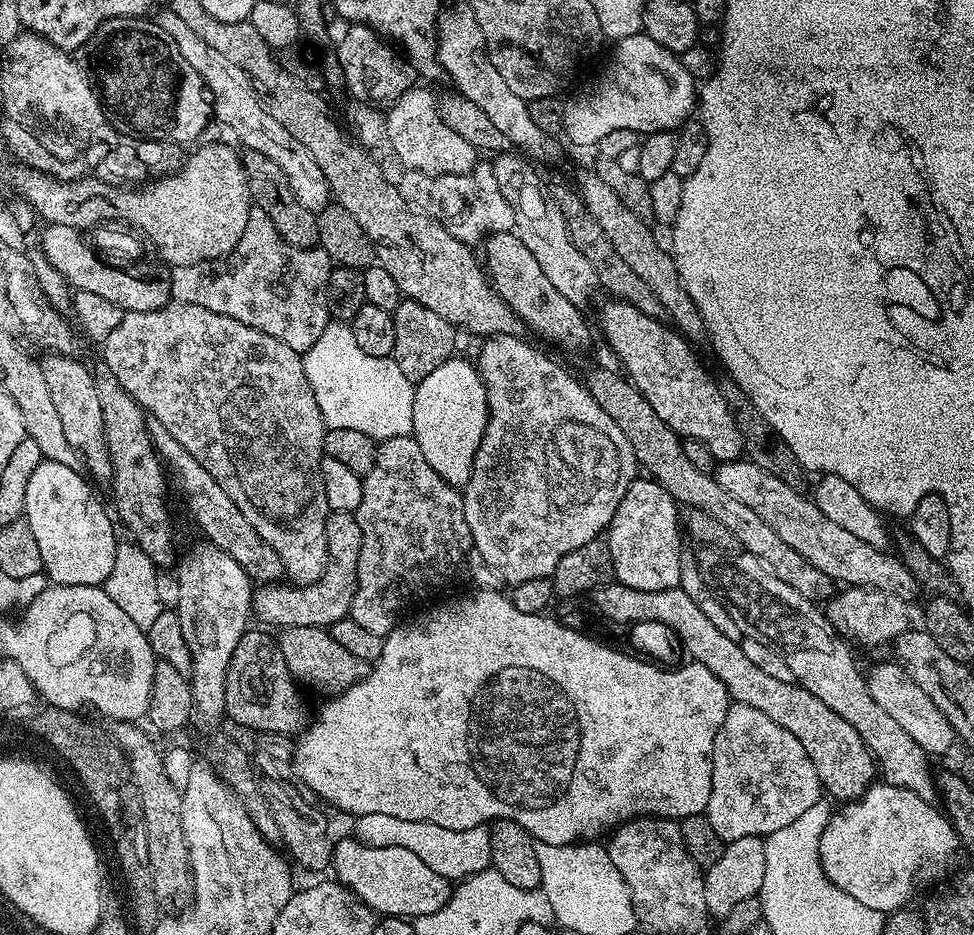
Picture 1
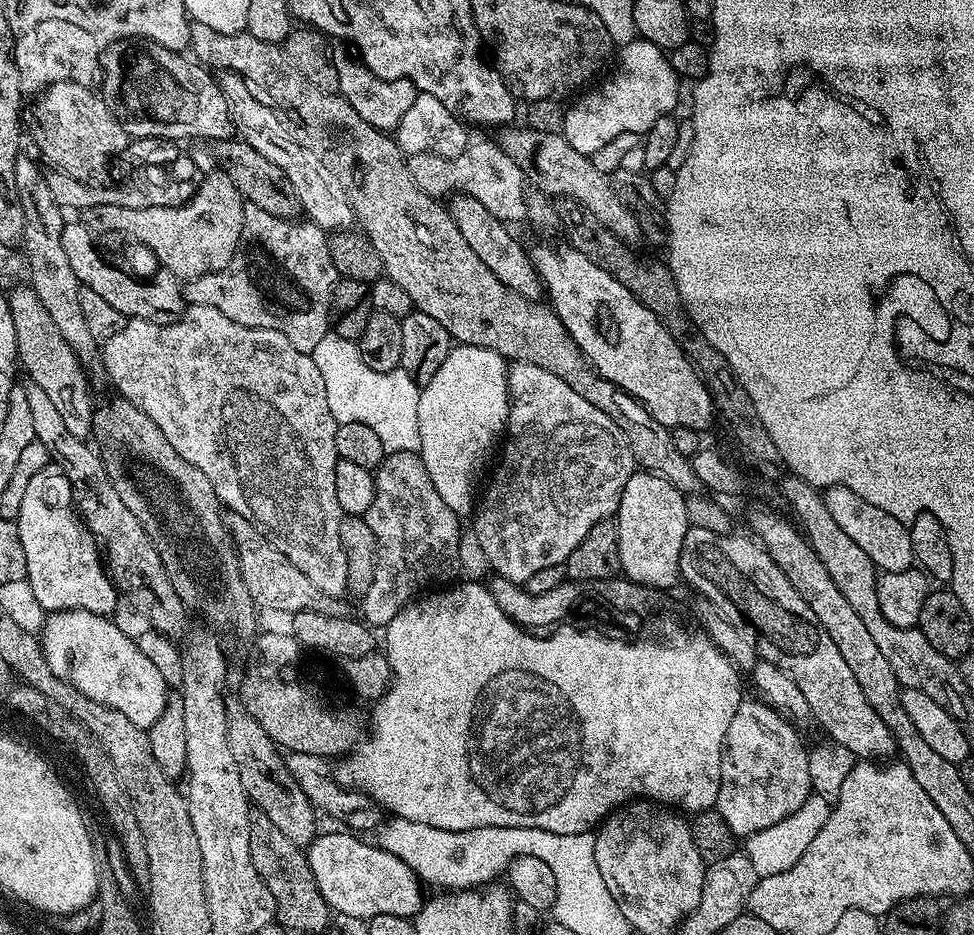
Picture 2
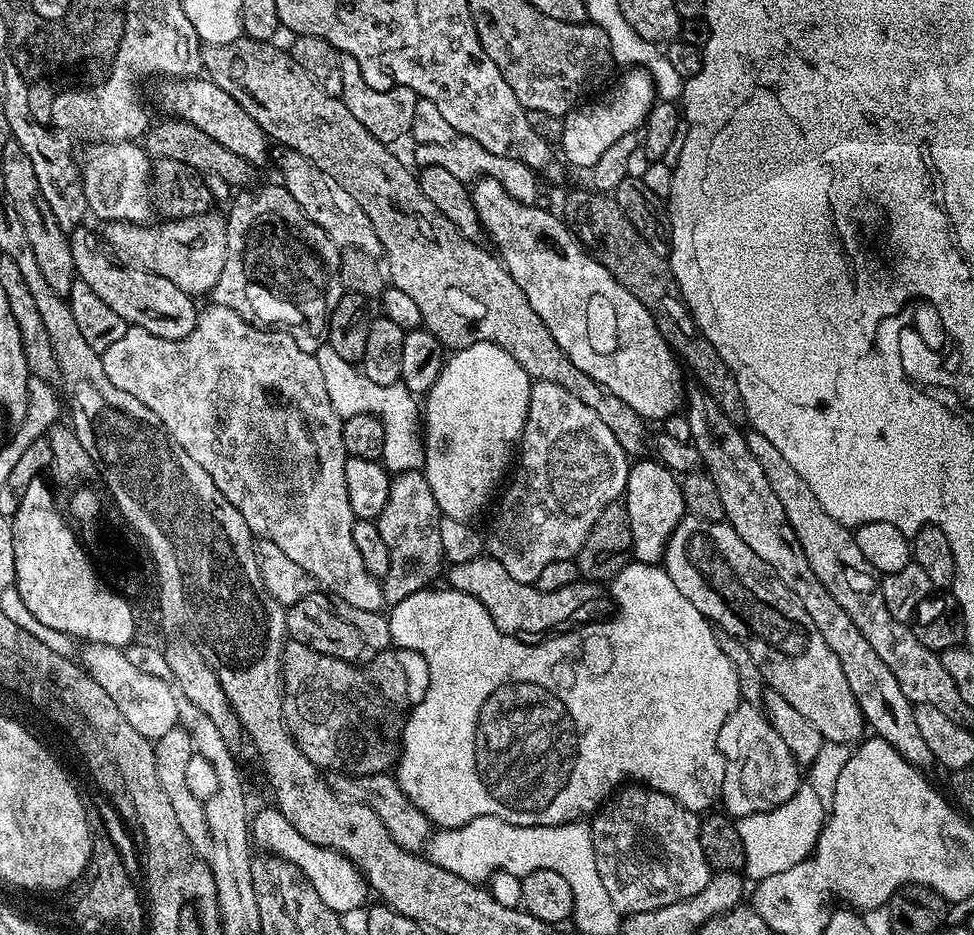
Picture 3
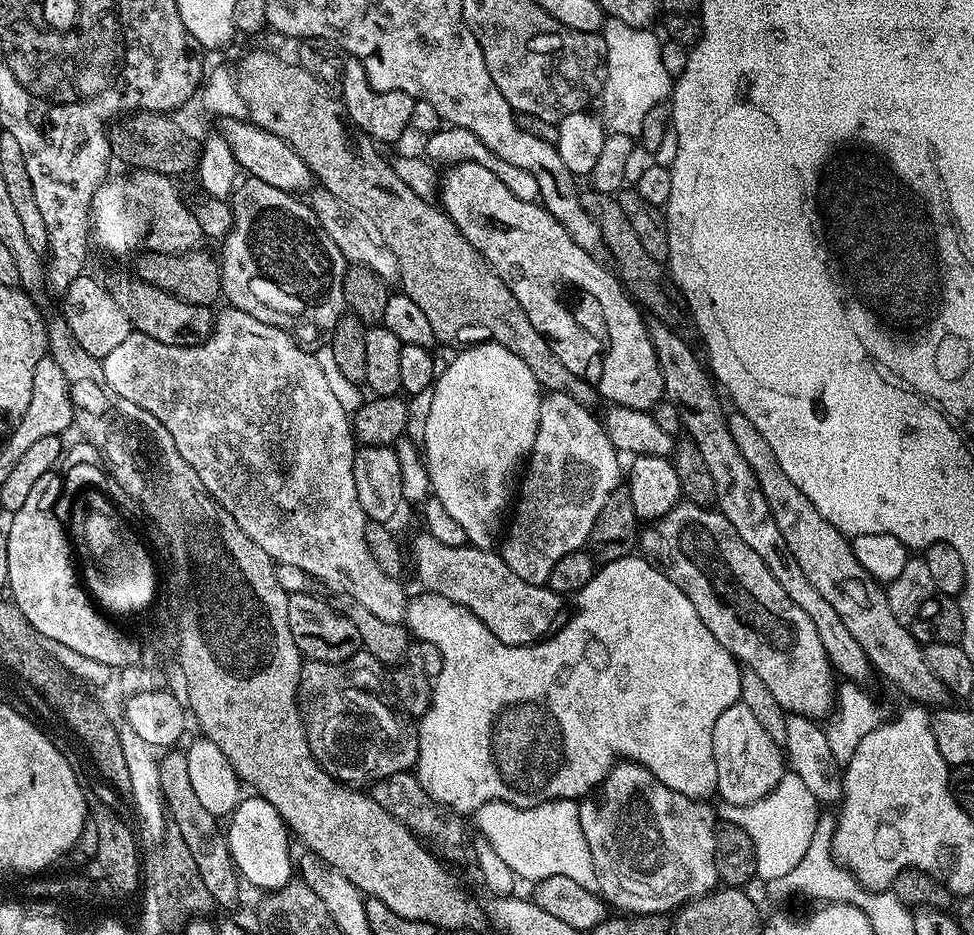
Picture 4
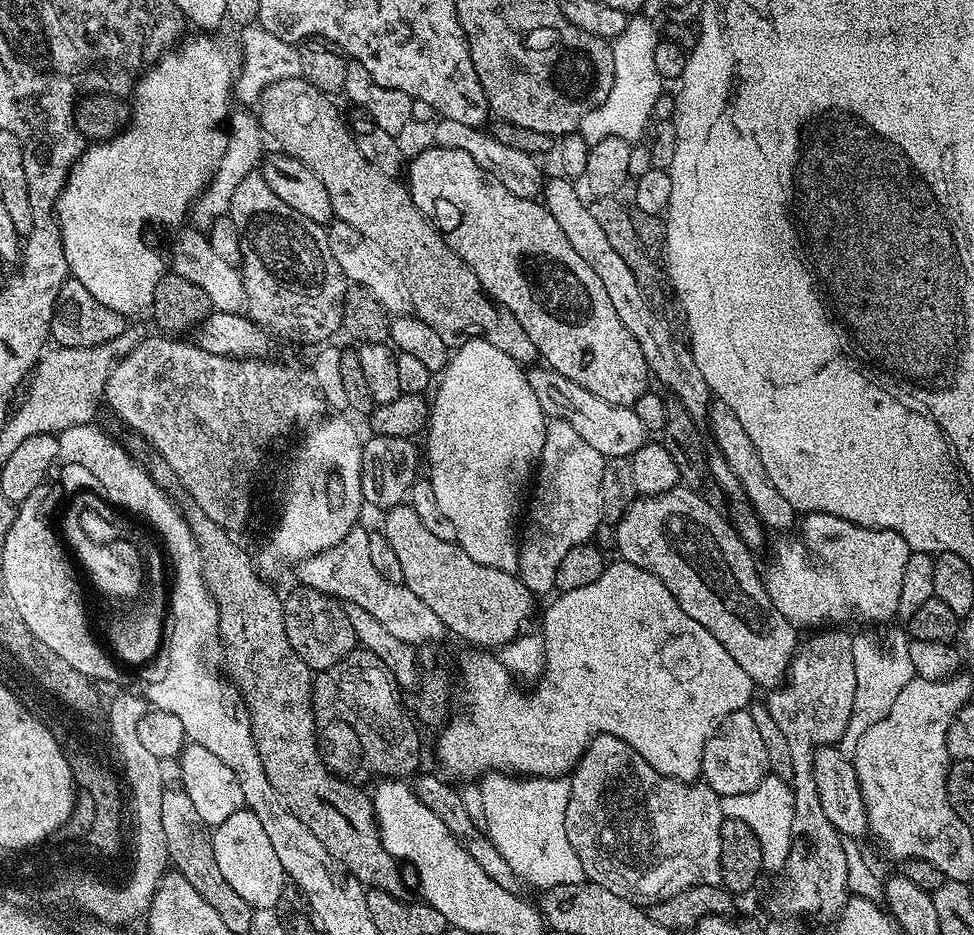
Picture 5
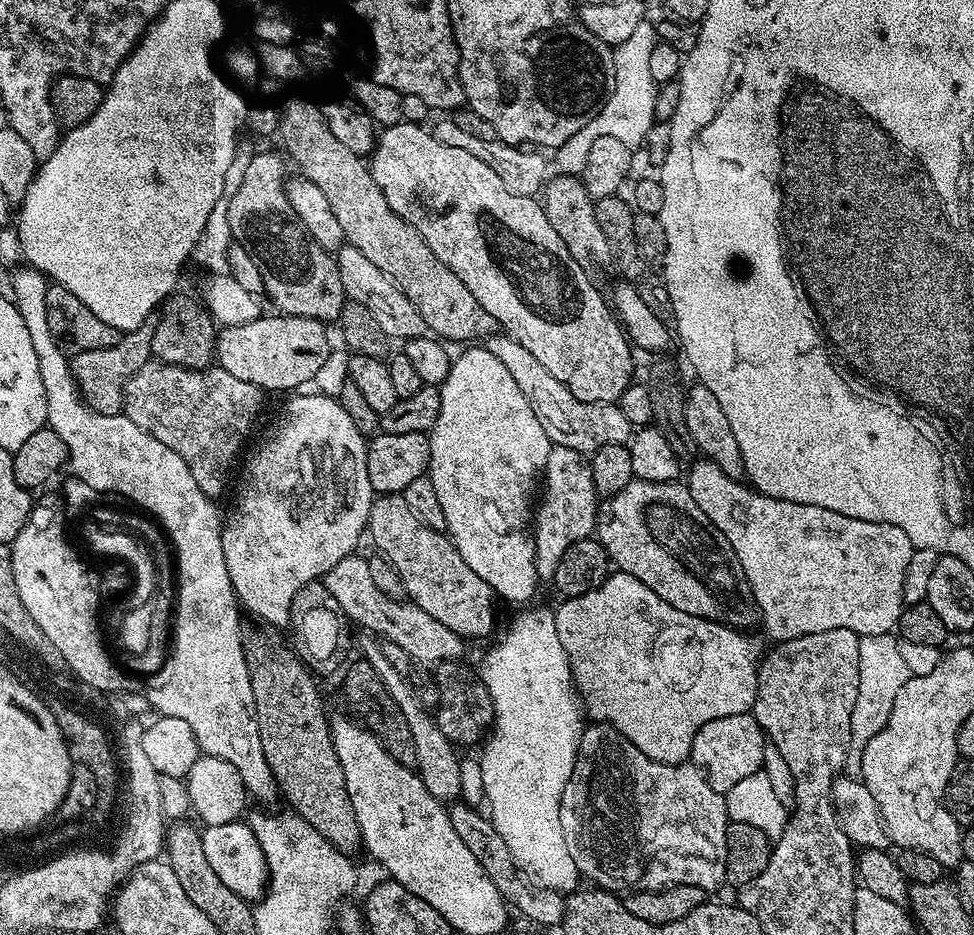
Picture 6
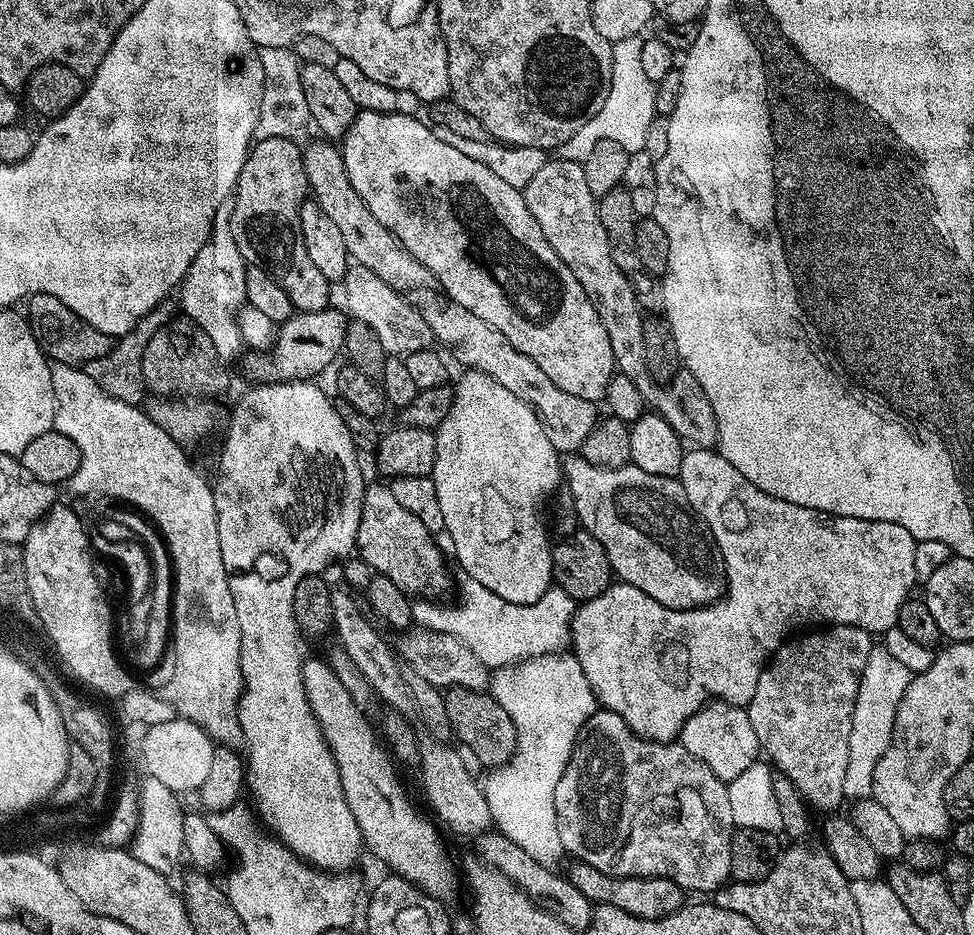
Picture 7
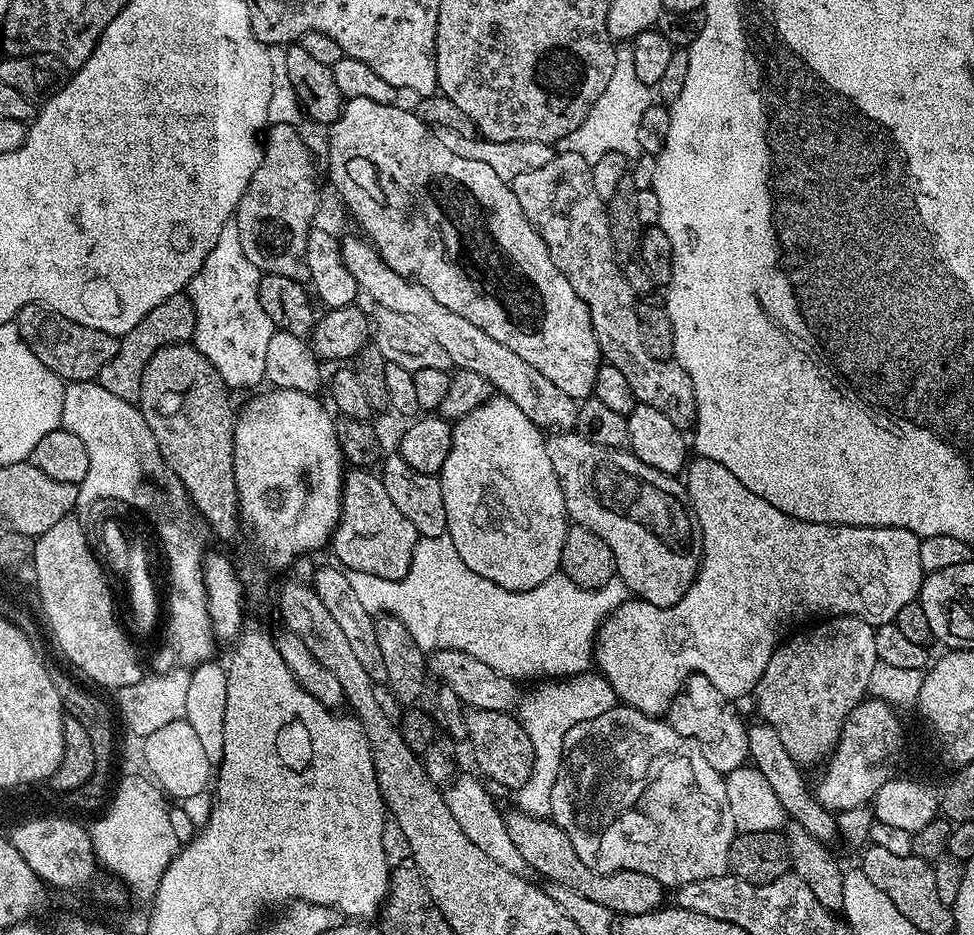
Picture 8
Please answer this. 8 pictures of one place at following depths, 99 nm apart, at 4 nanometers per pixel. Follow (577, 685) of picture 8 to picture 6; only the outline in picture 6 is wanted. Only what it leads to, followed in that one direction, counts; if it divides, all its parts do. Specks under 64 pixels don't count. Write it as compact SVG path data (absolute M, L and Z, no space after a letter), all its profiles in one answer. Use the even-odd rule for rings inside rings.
M528 606L516 620L516 625L504 636L497 648L492 648L478 663L480 680L490 694L490 702L496 711L494 731L483 745L484 753L478 759L485 782L484 798L489 808L490 819L506 842L511 857L525 877L536 879L535 883L551 892L571 894L577 891L582 877L570 850L566 850L566 838L562 838L560 803L562 790L570 782L574 762L580 745L580 735L584 733L586 712L572 683L572 663L568 660L558 638L556 613L550 607L532 608Z

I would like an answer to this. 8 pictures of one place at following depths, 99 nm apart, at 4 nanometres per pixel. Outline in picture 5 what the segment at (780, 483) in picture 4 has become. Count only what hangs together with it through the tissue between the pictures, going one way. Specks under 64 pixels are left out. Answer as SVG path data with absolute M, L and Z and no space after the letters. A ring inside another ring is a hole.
M716 400L709 407L706 428L710 436L710 431L712 431L712 436L716 439L715 451L724 456L730 470L734 470L734 474L744 491L745 501L751 504L753 512L760 519L760 523L764 525L765 529L788 528L792 523L793 527L798 520L796 509L790 506L790 502L786 502L786 498L782 498L782 494L778 494L774 482L768 480L766 466L762 466L762 458L756 452L754 442L750 442L750 434L746 434L742 422L738 422L734 410L730 410L730 406L726 406L726 402Z

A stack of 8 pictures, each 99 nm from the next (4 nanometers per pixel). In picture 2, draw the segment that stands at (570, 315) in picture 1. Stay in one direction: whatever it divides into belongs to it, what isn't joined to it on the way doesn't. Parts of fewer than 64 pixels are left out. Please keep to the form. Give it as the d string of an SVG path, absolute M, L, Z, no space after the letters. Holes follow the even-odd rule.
M456 194L451 197L451 200L450 211L458 230L462 230L462 238L466 238L470 250L474 250L474 254L478 254L478 258L482 258L482 262L486 262L486 266L490 266L494 278L498 278L498 282L502 282L502 286L510 286L510 290L522 294L522 298L540 300L542 281L536 272L536 267L532 265L529 249L527 247L524 249L512 237L512 232L508 229L511 227L494 214L490 214L490 210L486 210L486 206L482 206L482 202L478 202L478 198Z

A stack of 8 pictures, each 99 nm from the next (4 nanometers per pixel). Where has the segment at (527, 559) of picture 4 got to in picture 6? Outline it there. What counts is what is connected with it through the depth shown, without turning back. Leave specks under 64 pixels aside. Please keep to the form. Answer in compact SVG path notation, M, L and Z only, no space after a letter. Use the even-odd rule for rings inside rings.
M561 444L555 445L550 450L542 473L542 495L534 512L534 566L541 581L551 582L554 570L558 570L558 558L562 558L574 542L593 535L597 515L598 493L591 463L585 453Z

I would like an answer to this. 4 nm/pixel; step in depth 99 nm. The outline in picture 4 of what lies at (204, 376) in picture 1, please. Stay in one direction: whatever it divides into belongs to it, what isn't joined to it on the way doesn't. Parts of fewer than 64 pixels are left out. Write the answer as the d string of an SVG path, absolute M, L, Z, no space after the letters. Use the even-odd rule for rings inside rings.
M228 306L225 309L225 312L215 313L212 333L208 335L208 339L194 346L170 346L141 332L132 331L126 342L121 342L116 349L110 350L110 354L102 357L106 382L110 390L122 394L122 398L134 402L134 406L150 410L150 414L154 414L154 418L158 418L158 422L162 422L162 426L170 430L170 438L174 438L178 454L182 454L182 458L186 458L186 462L194 466L194 474L198 474L208 493L218 501L221 508L225 508L232 515L234 522L238 522L242 534L246 534L250 542L258 542L258 546L262 546L262 550L266 550L266 554L270 554L272 560L277 564L298 566L298 570L318 578L323 582L325 589L333 593L350 594L350 598L366 606L366 610L382 618L382 622L401 623L408 615L409 593L404 593L403 586L399 584L401 581L397 577L382 574L382 566L374 562L370 546L366 546L366 526L370 521L358 502L358 489L354 487L354 454L358 441L352 431L350 414L342 406L342 402L334 398L334 393L326 383L326 374L322 374L322 366L318 366L315 355L309 349L300 347L292 333L283 332L278 326L270 326L266 322L258 322L258 318L237 308Z

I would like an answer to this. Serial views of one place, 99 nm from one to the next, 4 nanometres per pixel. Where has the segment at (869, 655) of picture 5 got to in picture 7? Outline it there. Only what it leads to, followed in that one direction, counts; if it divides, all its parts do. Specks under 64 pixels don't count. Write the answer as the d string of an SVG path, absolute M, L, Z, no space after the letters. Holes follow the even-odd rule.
M874 646L872 648L870 657L866 660L866 666L863 667L858 696L854 704L850 730L850 758L847 759L845 785L843 786L847 799L867 799L871 795L874 767L892 740L897 707L901 704L902 695L905 694L913 675L902 662L891 657L890 652L884 647Z

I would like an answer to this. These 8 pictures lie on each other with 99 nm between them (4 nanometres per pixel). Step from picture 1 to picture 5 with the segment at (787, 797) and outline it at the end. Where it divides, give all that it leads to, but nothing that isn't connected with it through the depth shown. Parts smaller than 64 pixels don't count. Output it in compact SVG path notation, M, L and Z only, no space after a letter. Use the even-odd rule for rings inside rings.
M751 711L731 712L713 727L702 754L702 780L714 789L717 796L746 794L762 783L769 775L766 745L762 743L762 734L754 726Z

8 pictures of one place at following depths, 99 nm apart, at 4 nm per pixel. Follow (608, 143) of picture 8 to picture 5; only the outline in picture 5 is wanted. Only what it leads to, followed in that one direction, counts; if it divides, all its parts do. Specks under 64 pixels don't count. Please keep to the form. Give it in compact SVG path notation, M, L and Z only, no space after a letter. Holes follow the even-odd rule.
M636 14L629 19L626 30L622 30L622 34L618 34L618 38L611 41L614 54L614 86L610 86L610 94L606 94L606 102L602 102L602 106L590 110L590 114L586 114L586 118L582 118L578 132L583 136L585 145L594 145L602 138L611 136L636 142L643 137L640 135L647 130L648 124L650 128L654 102L658 102L658 98L662 94L662 88L660 88L662 81L658 69L654 66L654 50L660 44L661 39L661 33L656 33L655 26L644 17L644 14Z

